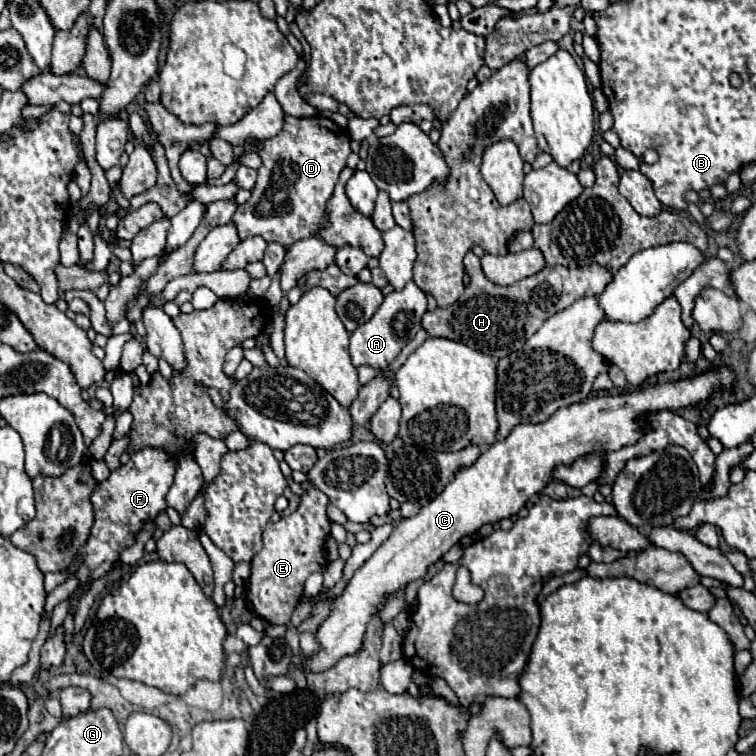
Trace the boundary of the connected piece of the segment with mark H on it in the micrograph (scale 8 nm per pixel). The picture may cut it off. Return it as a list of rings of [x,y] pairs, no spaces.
[[[468,251],[464,257],[464,267],[472,277],[472,283],[450,307],[436,307],[434,311],[426,311],[422,317],[422,327],[430,337],[444,337],[466,343],[468,347],[478,349],[494,359],[502,359],[512,351],[522,349],[524,341],[530,339],[550,315],[570,307],[576,299],[600,295],[612,281],[612,271],[600,265],[588,265],[580,269],[556,265],[538,271],[538,275],[520,279],[514,285],[500,287],[486,279],[480,269],[480,259],[472,251]]]

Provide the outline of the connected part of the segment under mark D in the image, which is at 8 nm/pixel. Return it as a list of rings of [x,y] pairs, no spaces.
[[[286,115],[282,133],[260,143],[262,167],[258,169],[258,181],[252,189],[252,197],[234,211],[232,223],[236,225],[240,239],[260,235],[266,241],[278,241],[284,247],[290,247],[328,225],[324,219],[326,201],[334,191],[340,171],[346,167],[350,135],[324,115],[310,119]]]

